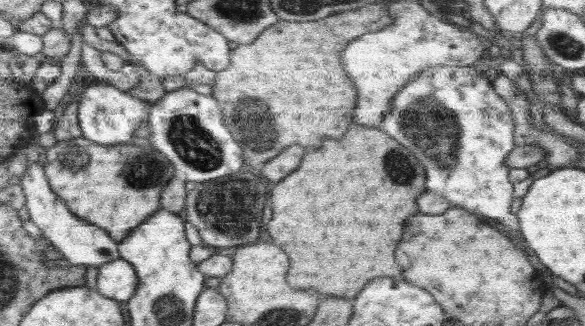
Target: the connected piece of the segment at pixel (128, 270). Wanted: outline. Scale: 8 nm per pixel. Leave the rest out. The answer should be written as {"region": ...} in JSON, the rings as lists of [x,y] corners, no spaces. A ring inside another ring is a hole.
{"region":[[[119,256],[114,261],[100,265],[98,270],[96,289],[100,294],[118,302],[127,301],[134,295],[139,278],[130,262]]]}

